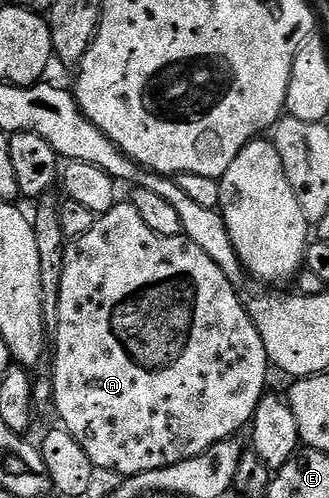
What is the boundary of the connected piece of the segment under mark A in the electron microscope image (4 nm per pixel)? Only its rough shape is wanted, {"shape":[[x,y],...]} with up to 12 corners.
{"shape":[[132,202],[68,241],[52,407],[94,468],[252,425],[227,274]]}

